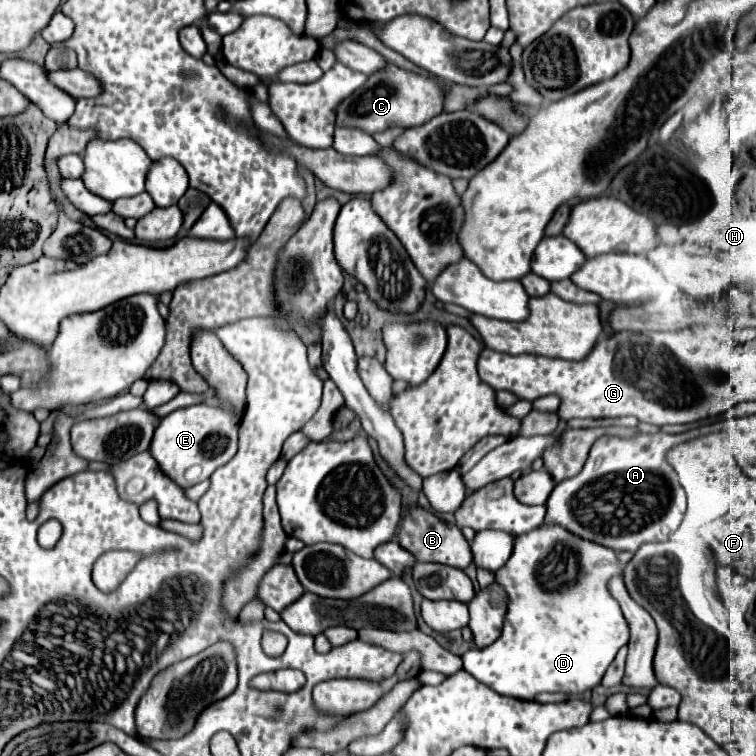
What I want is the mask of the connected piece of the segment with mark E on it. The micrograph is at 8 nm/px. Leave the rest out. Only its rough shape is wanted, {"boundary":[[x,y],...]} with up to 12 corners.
{"boundary":[[216,406],[160,420],[150,454],[190,488],[236,454],[236,416]]}

